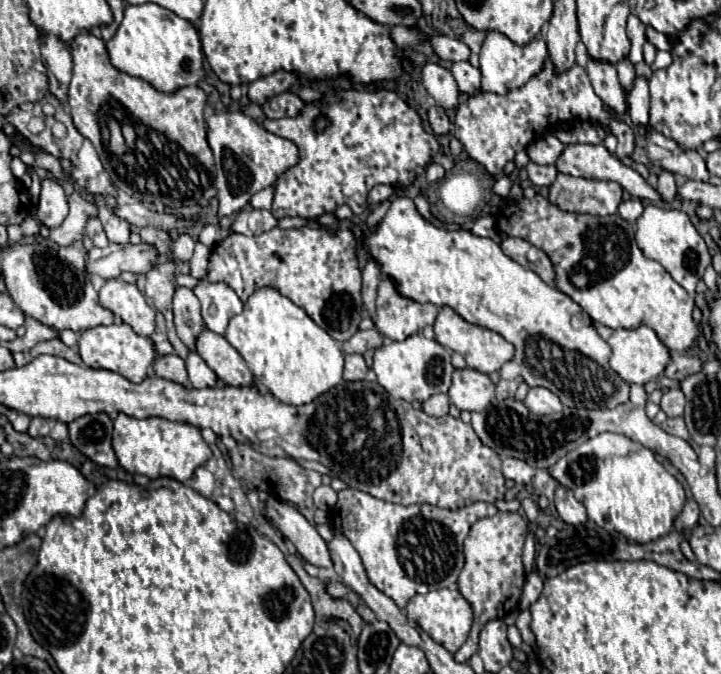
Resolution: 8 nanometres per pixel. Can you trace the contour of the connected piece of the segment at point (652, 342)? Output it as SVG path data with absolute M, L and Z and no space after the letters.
M639 326L633 330L617 328L617 330L613 330L613 336L609 338L609 346L613 350L613 356L609 360L611 368L629 384L633 384L633 382L647 384L647 382L659 378L659 374L663 374L665 366L671 362L669 348L659 340L659 336L649 326Z

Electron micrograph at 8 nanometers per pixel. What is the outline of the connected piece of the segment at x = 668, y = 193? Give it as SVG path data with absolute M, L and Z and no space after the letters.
M661 170L659 172L657 190L659 190L659 194L663 194L663 200L667 200L667 202L671 202L675 198L677 184L675 184L675 178L673 178L673 174L669 170Z

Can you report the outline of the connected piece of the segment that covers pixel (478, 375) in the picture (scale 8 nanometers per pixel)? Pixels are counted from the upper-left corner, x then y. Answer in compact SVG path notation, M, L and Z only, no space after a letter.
M461 368L453 372L453 382L447 396L459 410L483 410L495 398L495 384L479 370Z

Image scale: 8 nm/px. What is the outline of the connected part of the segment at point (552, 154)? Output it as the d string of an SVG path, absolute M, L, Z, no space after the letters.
M545 134L543 138L537 138L527 148L529 158L535 164L555 164L563 150L565 150L565 144L561 140L557 140L553 134Z

